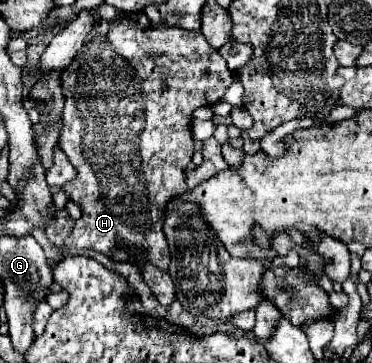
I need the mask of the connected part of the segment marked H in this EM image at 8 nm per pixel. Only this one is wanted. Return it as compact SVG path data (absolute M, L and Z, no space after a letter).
M112 20L92 26L74 62L62 70L66 102L58 144L78 170L78 176L64 190L82 208L82 218L76 220L66 240L68 248L90 248L104 256L112 256L112 250L120 248L132 254L132 264L152 264L168 270L170 252L162 224L168 200L186 190L184 174L194 154L190 116L198 106L218 102L232 80L226 60L210 48L200 32L180 28L142 30L136 20Z

